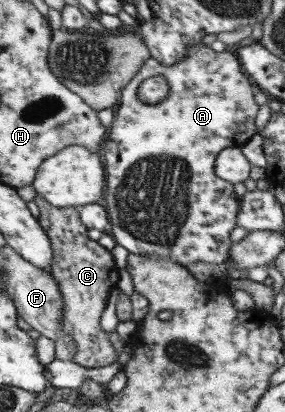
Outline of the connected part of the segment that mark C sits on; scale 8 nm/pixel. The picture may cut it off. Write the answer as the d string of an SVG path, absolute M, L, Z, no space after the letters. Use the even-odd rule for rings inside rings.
M35 195L34 201L40 212L39 224L46 230L53 249L49 273L57 281L62 296L61 324L76 344L77 352L72 361L85 368L109 366L116 362L119 354L109 341L109 333L100 328L100 318L112 289L119 282L120 269L111 251L87 235L88 228L80 219L79 208L53 206L41 195Z

